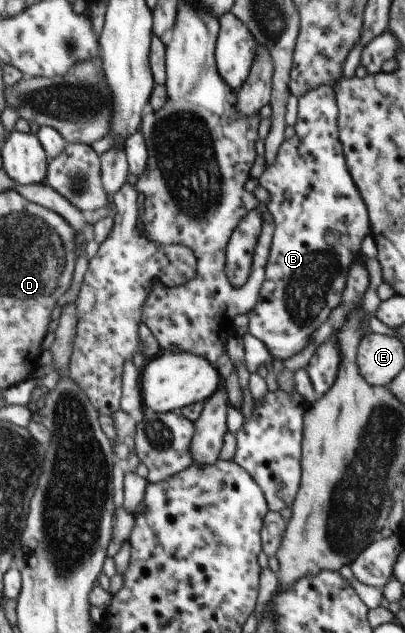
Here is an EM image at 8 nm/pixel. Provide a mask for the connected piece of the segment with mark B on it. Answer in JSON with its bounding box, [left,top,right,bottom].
[247,85,372,361]

